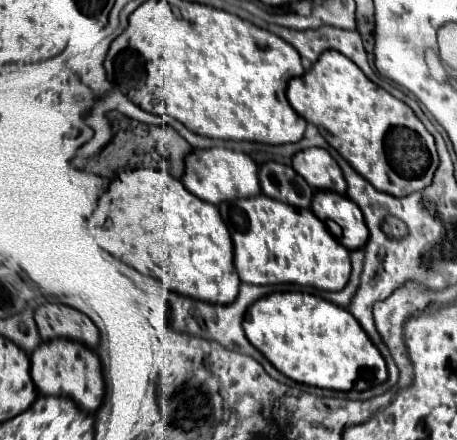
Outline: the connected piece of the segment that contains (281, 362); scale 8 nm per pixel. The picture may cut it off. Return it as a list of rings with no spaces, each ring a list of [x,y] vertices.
[[[270,293],[254,301],[242,321],[246,339],[286,377],[336,391],[364,391],[388,377],[386,363],[348,309],[310,293]]]

